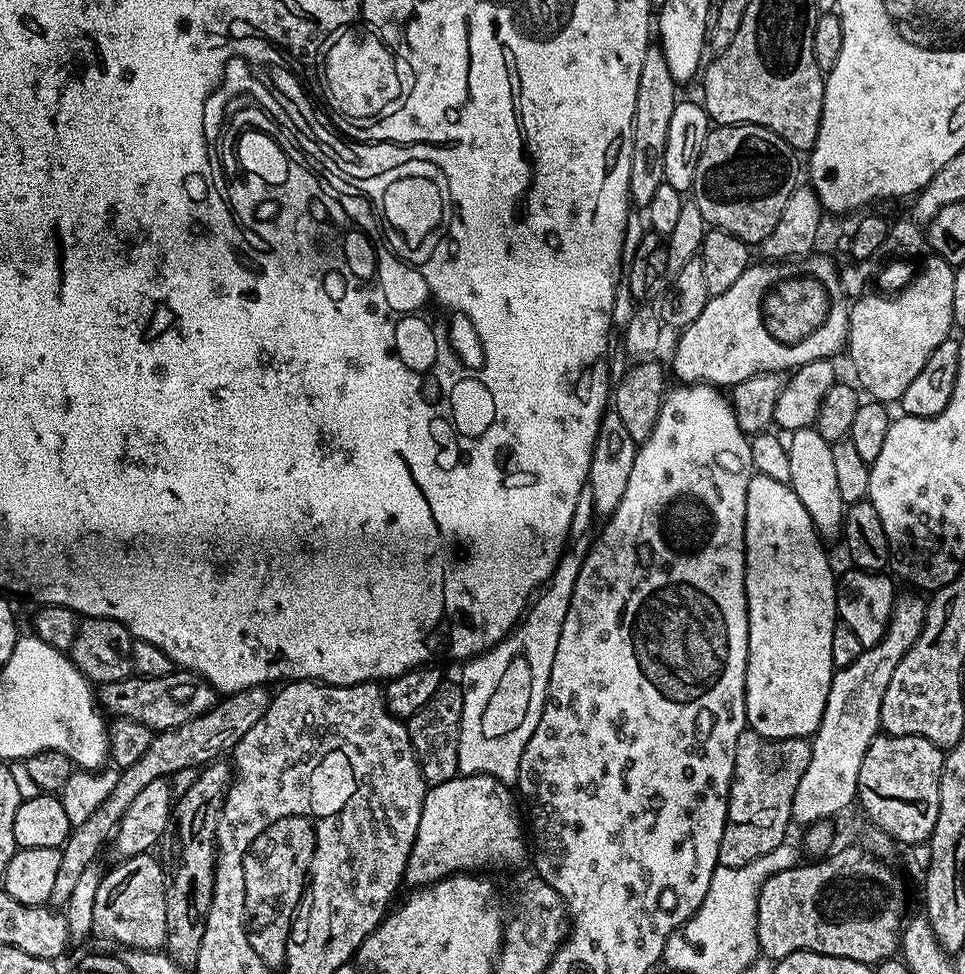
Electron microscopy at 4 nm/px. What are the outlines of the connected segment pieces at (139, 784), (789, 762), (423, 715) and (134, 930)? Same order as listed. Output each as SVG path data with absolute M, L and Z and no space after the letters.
M267 687L247 688L244 692L233 692L217 699L211 708L206 709L200 716L193 717L184 724L179 724L176 728L166 728L157 731L152 737L150 746L138 762L123 769L118 778L118 782L112 790L108 792L108 797L100 801L100 805L94 810L91 822L81 824L69 835L63 845L60 861L58 862L58 878L54 878L54 890L50 890L48 904L53 909L63 909L63 904L76 892L76 887L80 884L80 879L84 876L84 871L88 868L88 863L92 860L92 848L96 844L96 823L98 827L104 828L115 825L123 816L124 811L130 806L139 792L148 792L151 784L155 780L160 780L163 776L172 776L175 772L180 772L183 768L192 768L195 764L199 766L207 765L223 748L231 749L240 741L242 734L262 718L262 714L268 708L270 692Z
M746 730L738 738L736 757L734 758L734 774L732 785L728 791L728 821L722 834L722 842L718 850L718 861L725 868L741 868L746 862L754 862L762 854L770 854L770 850L784 844L784 835L788 832L788 824L793 823L792 803L796 797L802 776L810 766L812 757L811 743L805 738L786 738L785 740L768 740L765 736Z
M441 682L434 690L434 694L430 694L428 701L413 716L407 717L408 737L416 752L416 758L420 762L420 772L424 776L425 785L431 786L453 780L460 772L458 742L463 705L463 687L459 683Z
M152 854L130 856L119 861L117 868L112 868L100 880L96 888L96 897L92 900L92 928L100 936L120 944L124 948L146 948L160 950L165 947L166 938L166 896L164 894L165 869Z

